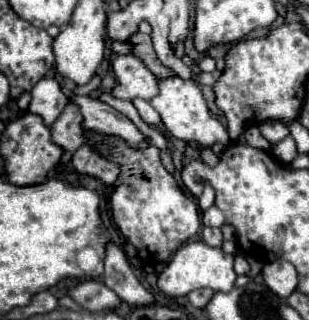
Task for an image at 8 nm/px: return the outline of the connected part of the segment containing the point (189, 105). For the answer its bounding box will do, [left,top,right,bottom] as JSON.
[150,78,228,146]

